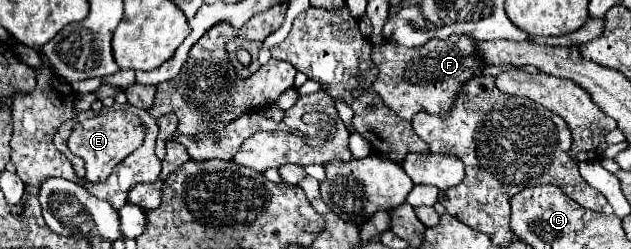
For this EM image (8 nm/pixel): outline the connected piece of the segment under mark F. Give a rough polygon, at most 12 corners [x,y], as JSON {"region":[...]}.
{"region":[[477,40],[373,48],[373,90],[409,122],[449,114],[485,68]]}

